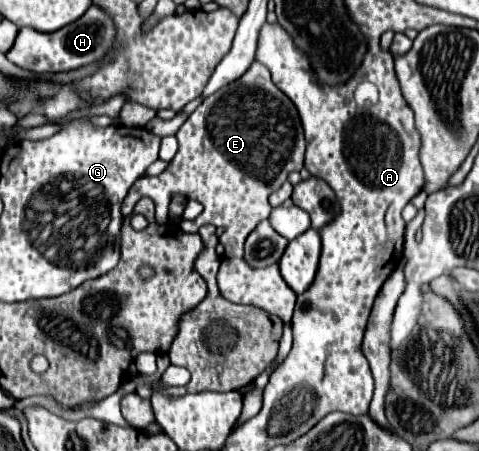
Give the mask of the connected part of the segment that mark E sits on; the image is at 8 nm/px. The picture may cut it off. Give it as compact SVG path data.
M253 62L239 80L203 100L179 128L177 140L179 150L165 172L157 177L141 176L125 196L121 214L129 216L135 202L147 196L157 206L157 224L167 224L167 206L175 194L195 198L205 210L195 220L182 220L179 227L187 233L197 233L207 222L223 228L219 242L225 246L225 254L217 274L221 294L229 302L263 308L289 324L295 292L281 278L278 263L264 269L249 268L243 260L243 242L269 216L269 194L281 188L287 176L297 170L297 162L303 162L305 138L295 104L271 82L269 70Z

